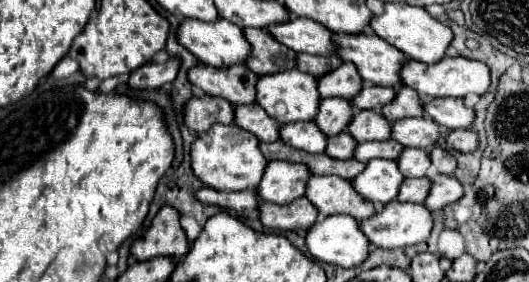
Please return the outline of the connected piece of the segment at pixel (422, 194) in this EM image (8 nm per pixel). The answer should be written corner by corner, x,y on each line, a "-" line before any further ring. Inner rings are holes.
420,177
420,179
404,179
398,201
410,201
410,203
424,203
426,195
430,193
430,179

